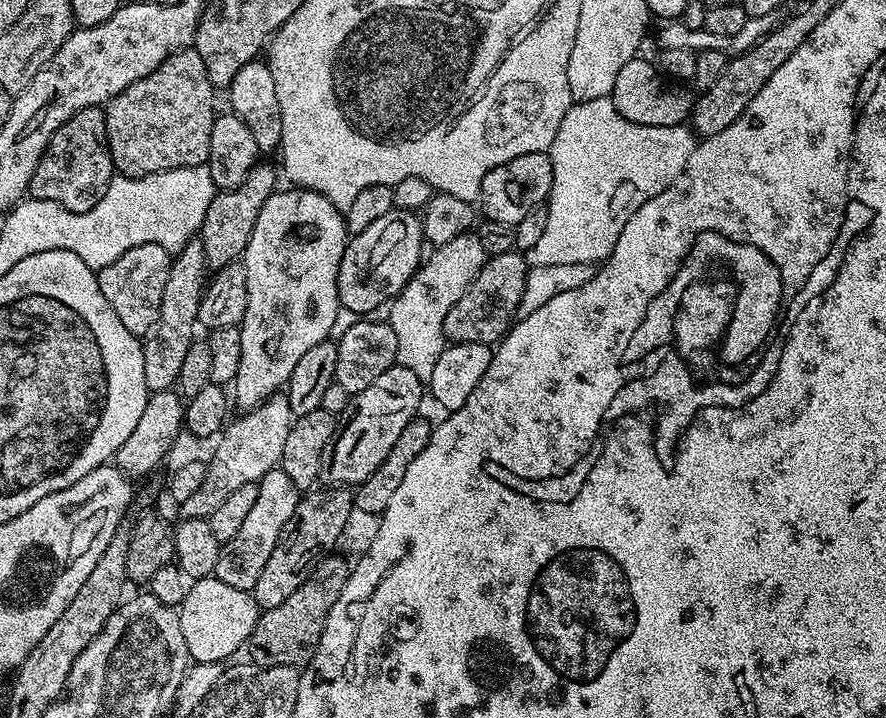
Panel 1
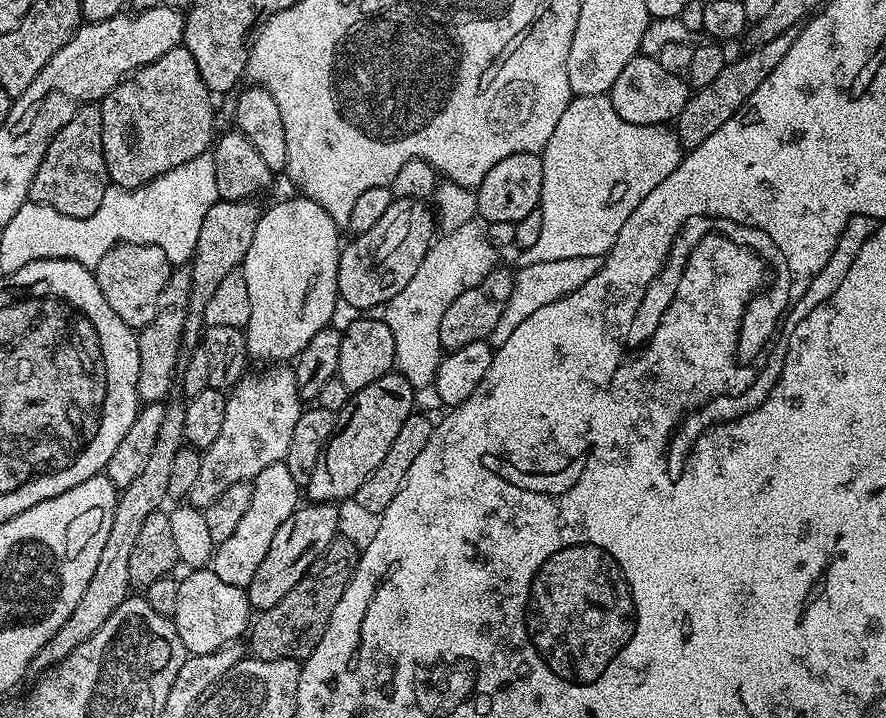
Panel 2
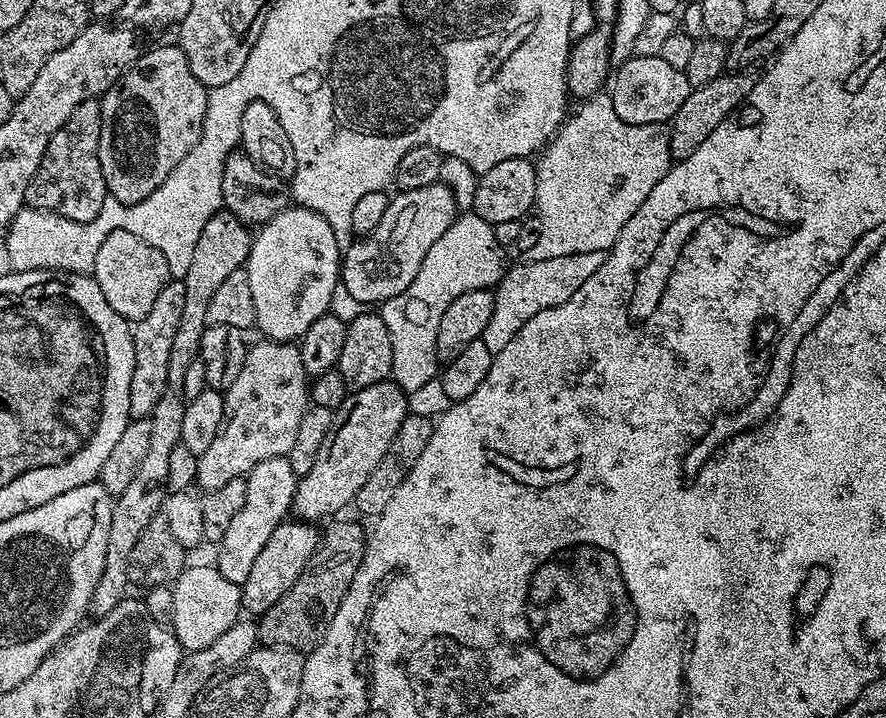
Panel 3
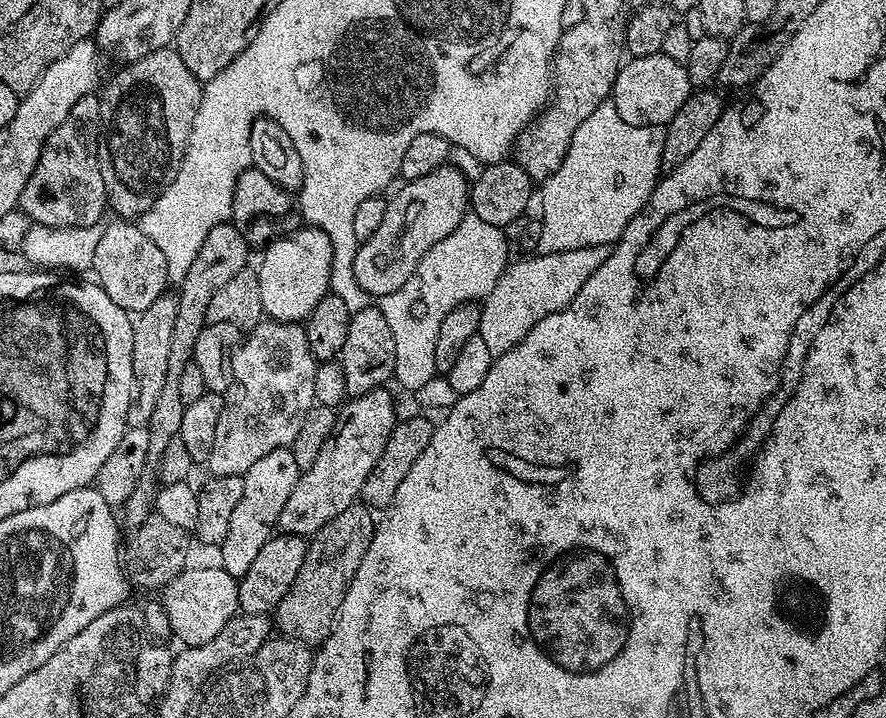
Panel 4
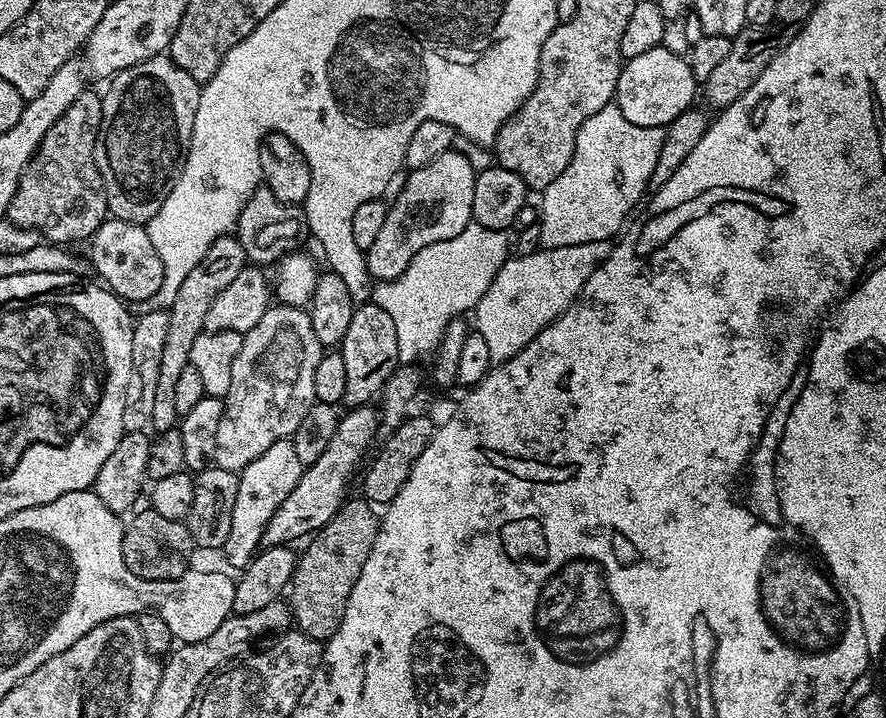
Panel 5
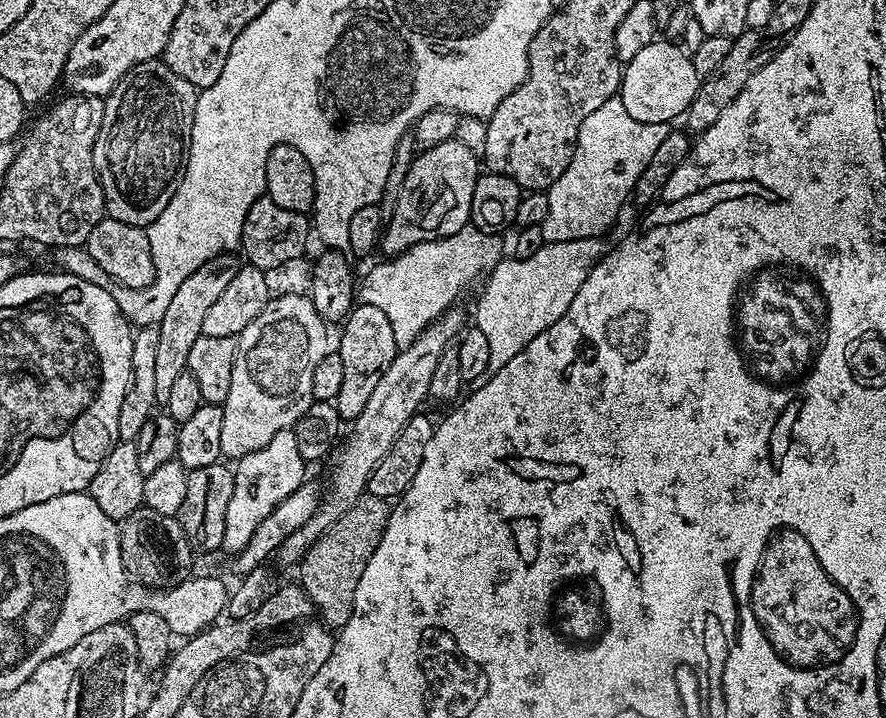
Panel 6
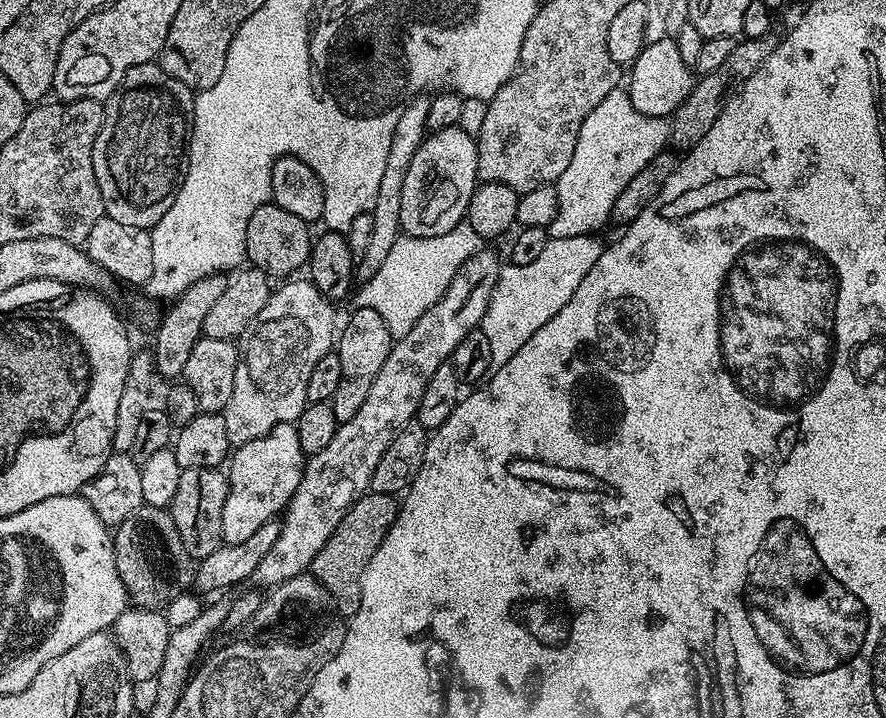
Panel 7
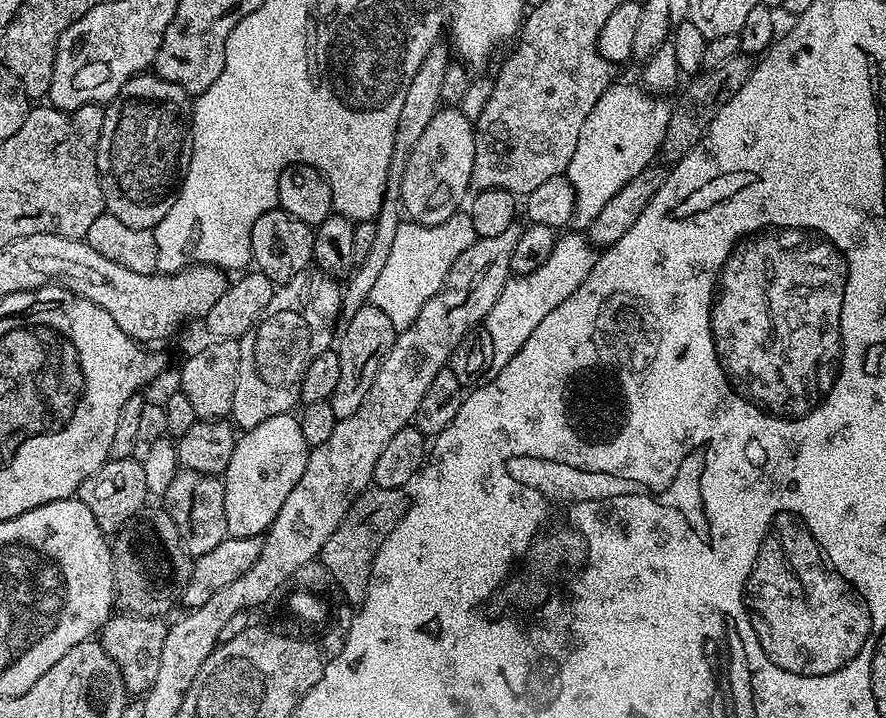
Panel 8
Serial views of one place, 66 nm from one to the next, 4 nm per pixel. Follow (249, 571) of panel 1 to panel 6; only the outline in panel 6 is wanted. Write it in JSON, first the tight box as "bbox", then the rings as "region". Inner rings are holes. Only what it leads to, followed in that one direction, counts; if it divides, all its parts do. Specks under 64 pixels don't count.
{"bbox":[222,430,306,553],"region":[[[291,430],[274,434],[262,450],[254,450],[254,454],[246,454],[235,461],[234,494],[230,494],[230,507],[226,509],[226,531],[222,534],[222,549],[225,553],[241,552],[250,542],[254,530],[278,506],[278,502],[286,502],[300,484],[305,483],[304,468],[306,462],[298,451],[298,441]]]}

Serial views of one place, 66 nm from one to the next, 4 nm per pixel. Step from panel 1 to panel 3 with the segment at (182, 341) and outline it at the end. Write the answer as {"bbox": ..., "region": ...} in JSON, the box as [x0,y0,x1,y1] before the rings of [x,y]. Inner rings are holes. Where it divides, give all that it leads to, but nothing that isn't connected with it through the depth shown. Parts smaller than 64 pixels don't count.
{"bbox":[129,279,186,420],"region":[[[169,279],[168,285],[158,294],[154,307],[146,313],[146,318],[135,321],[132,328],[134,342],[134,374],[130,374],[129,417],[142,420],[151,416],[162,390],[166,390],[166,370],[170,370],[170,345],[178,331],[178,321],[182,319],[182,306],[186,303],[186,286],[183,279]]]}

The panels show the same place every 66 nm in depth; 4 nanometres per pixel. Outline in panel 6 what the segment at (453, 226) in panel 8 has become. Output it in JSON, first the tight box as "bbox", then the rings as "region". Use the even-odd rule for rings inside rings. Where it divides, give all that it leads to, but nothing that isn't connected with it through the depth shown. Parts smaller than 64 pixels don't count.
{"bbox":[358,226,505,349],"region":[[[469,226],[441,240],[427,240],[410,246],[400,255],[391,257],[387,261],[389,264],[376,264],[365,274],[364,281],[358,284],[359,303],[378,306],[378,310],[386,314],[394,329],[397,349],[410,346],[426,326],[457,303],[456,299],[476,279],[479,281],[482,274],[492,271],[505,255],[500,240],[503,239],[497,233]]]}

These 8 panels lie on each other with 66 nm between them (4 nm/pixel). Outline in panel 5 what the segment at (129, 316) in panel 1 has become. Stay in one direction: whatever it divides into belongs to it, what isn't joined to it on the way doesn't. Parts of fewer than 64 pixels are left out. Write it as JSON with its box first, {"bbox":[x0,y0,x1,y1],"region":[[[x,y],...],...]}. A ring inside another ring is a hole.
{"bbox":[90,218,164,302],"region":[[[115,218],[106,219],[90,237],[91,244],[91,267],[115,296],[125,302],[159,297],[164,281],[162,258],[158,258],[158,250],[154,250],[154,242],[150,242],[150,234],[145,225]]]}

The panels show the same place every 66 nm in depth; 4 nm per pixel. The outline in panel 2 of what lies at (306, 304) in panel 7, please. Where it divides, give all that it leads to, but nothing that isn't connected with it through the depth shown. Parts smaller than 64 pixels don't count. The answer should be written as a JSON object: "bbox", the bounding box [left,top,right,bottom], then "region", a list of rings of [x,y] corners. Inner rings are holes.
{"bbox":[186,375,302,509],"region":[[[245,375],[243,380],[239,380],[236,387],[231,389],[228,401],[226,402],[226,418],[222,421],[222,434],[218,434],[218,439],[214,446],[203,449],[200,461],[202,470],[198,470],[198,482],[190,486],[186,497],[187,503],[193,508],[205,509],[218,498],[218,494],[223,494],[234,486],[234,482],[243,480],[251,482],[266,466],[274,466],[283,461],[286,450],[290,450],[290,438],[294,435],[294,426],[298,422],[302,411],[302,401],[296,389],[295,375],[288,376],[252,376]]]}

